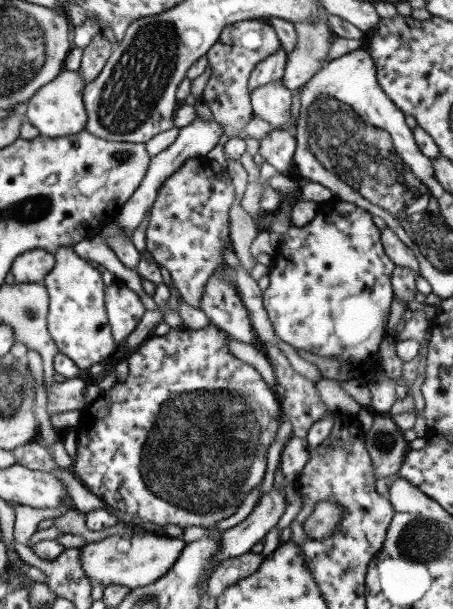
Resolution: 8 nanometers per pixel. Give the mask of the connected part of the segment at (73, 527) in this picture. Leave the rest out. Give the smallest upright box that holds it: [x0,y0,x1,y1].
[53,506,129,544]

